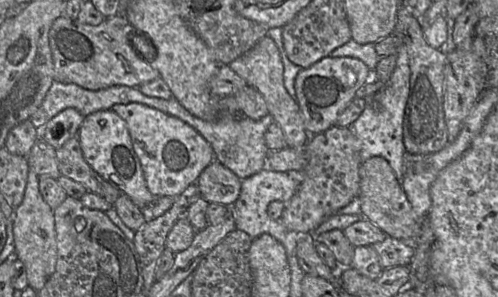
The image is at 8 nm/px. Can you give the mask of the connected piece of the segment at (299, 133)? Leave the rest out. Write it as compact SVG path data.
M267 35L264 36L248 52L233 60L229 67L262 95L269 114L284 133L287 147L303 150L310 134L305 129L304 117L297 100L290 96L284 86L283 63L273 39Z

